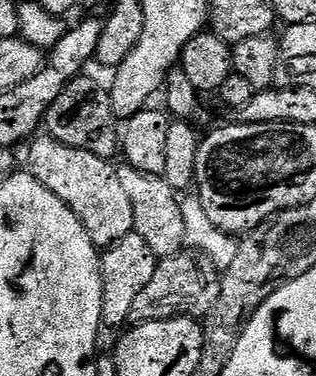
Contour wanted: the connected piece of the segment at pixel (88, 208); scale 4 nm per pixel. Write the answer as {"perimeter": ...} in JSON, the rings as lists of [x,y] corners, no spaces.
{"perimeter":[[[51,136],[40,137],[33,137],[27,147],[27,169],[58,196],[59,202],[72,209],[74,216],[88,229],[92,243],[97,248],[107,248],[122,240],[122,236],[133,233],[134,208],[130,208],[130,196],[126,196],[126,188],[118,181],[116,166],[107,158],[94,156],[94,152],[70,148]]]}

